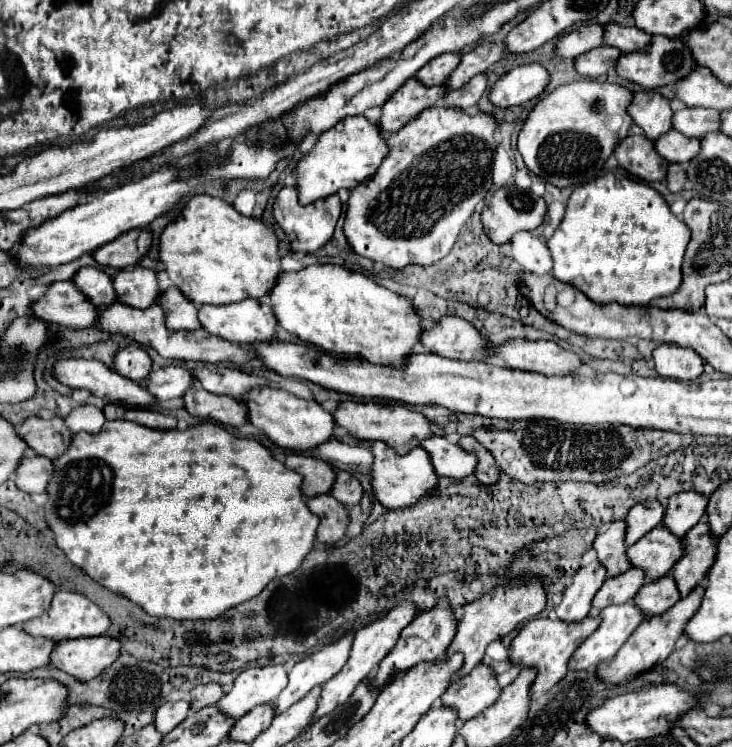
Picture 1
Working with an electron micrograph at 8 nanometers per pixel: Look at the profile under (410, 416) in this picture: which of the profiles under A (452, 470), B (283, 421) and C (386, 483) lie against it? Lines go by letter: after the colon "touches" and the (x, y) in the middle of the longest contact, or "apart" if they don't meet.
A: touches (426, 437)
B: touches (333, 419)
C: touches (394, 448)

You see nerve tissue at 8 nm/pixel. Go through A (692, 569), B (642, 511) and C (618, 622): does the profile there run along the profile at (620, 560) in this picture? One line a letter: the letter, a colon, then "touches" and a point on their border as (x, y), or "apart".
A: apart
B: touches (625, 532)
C: apart

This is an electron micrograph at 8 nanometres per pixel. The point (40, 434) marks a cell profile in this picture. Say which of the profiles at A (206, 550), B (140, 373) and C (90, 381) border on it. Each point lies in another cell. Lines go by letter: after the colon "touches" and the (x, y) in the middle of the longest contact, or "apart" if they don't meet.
A: touches (67, 448)
B: apart
C: apart

